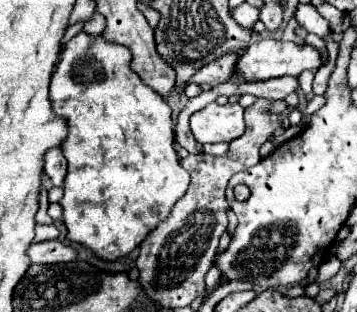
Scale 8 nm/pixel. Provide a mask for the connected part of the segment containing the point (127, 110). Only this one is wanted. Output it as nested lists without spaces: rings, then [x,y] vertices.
[[[77,33],[67,43],[67,47],[63,51],[63,59],[61,59],[57,71],[51,77],[49,99],[53,103],[53,113],[63,117],[69,123],[67,137],[59,145],[63,155],[65,155],[65,159],[67,159],[67,175],[65,175],[65,181],[63,181],[65,193],[63,193],[63,197],[59,201],[59,205],[63,207],[63,223],[67,227],[67,241],[87,247],[89,251],[93,251],[103,261],[117,261],[117,259],[129,255],[137,245],[141,245],[141,239],[145,239],[169,215],[169,211],[173,209],[177,199],[181,199],[181,195],[185,195],[185,191],[187,191],[189,173],[181,167],[177,151],[173,147],[171,107],[167,105],[167,101],[161,95],[157,95],[151,87],[141,83],[141,77],[135,71],[129,71],[129,51],[125,51],[125,47],[115,47],[113,43],[105,43],[105,39],[101,35],[99,37],[91,37],[87,33]]]

